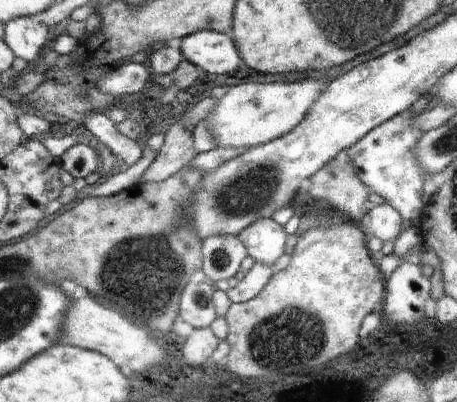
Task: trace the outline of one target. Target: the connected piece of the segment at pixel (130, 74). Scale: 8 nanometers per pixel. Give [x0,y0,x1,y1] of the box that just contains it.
[99,62,152,97]

